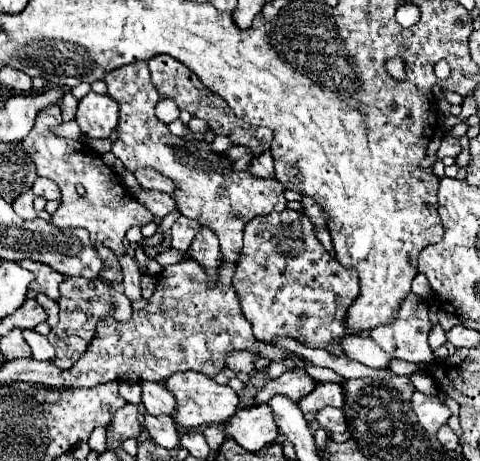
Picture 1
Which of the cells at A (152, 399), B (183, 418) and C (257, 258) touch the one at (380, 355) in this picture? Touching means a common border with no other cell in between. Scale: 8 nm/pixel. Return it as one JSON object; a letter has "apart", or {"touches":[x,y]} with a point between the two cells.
{"A":"apart","B":"apart","C":{"touches":[341,343]}}

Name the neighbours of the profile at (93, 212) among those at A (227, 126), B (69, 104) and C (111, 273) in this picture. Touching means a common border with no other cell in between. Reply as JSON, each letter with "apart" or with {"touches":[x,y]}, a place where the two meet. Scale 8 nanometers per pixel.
{"A":"apart","B":{"touches":[61,112]},"C":{"touches":[109,248]}}

